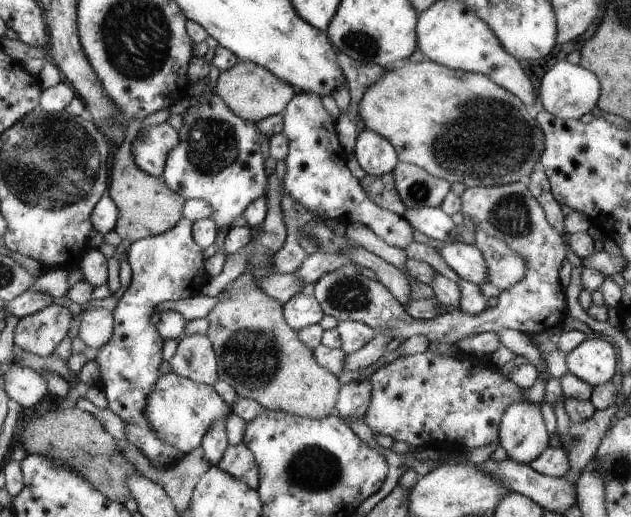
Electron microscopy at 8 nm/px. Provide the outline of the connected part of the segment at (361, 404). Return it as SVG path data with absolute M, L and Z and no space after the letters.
M369 374L361 382L345 384L338 394L337 412L347 420L364 418L371 402L372 386Z

